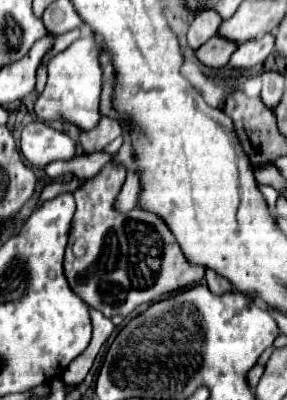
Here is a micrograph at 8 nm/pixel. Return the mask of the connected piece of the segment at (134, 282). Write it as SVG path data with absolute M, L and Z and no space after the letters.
M110 162L74 192L76 212L64 256L64 274L72 290L114 324L124 322L140 304L162 300L182 286L200 282L206 270L186 262L182 248L162 218L138 206L126 214L116 210L114 202L122 182L122 166Z

